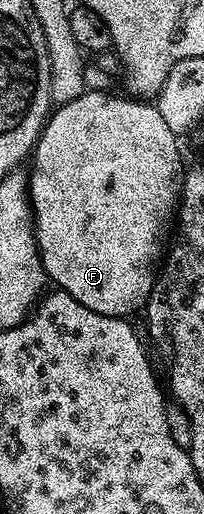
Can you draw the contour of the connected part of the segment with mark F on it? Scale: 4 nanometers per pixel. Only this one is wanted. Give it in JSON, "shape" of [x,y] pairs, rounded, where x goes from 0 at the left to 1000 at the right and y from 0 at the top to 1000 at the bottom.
{"shape":[[[417,175],[397,187],[343,198],[289,204],[216,237],[216,249],[176,270],[176,286],[157,290],[147,321],[157,335],[137,344],[137,387],[157,393],[157,434],[176,438],[176,477],[196,488],[196,508],[216,519],[216,535],[255,545],[279,562],[343,580],[402,588],[422,603],[461,603],[480,611],[642,617],[642,607],[681,609],[725,589],[725,576],[745,570],[775,523],[794,514],[794,500],[814,490],[814,477],[833,467],[833,453],[853,444],[853,422],[873,412],[873,391],[892,381],[892,333],[882,335],[882,280],[873,263],[814,245],[809,232],[779,220],[770,204],[711,198],[686,191],[632,191],[623,185],[564,187],[569,179]]]}

